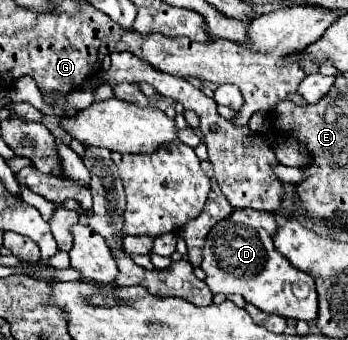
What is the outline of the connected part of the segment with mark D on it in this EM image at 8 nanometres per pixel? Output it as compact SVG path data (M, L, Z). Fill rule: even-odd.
M236 209L226 221L220 221L214 225L214 229L206 237L206 245L202 249L204 261L202 261L202 271L206 273L206 285L210 291L216 293L238 293L246 299L246 303L256 305L258 309L266 311L268 315L280 315L284 319L302 319L310 321L316 319L318 315L318 297L316 297L316 285L312 275L294 269L286 257L282 257L274 249L274 235L276 235L276 219L272 213L262 213L262 211L252 211L252 209Z

